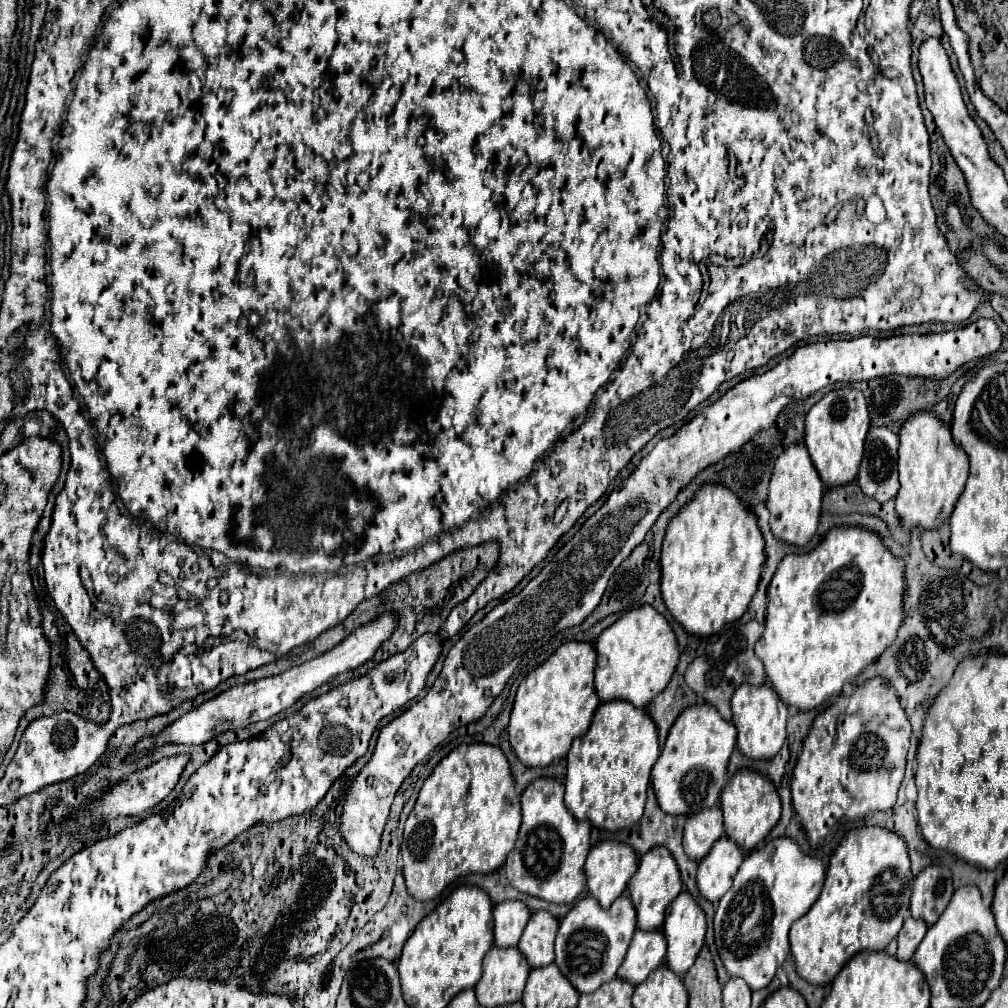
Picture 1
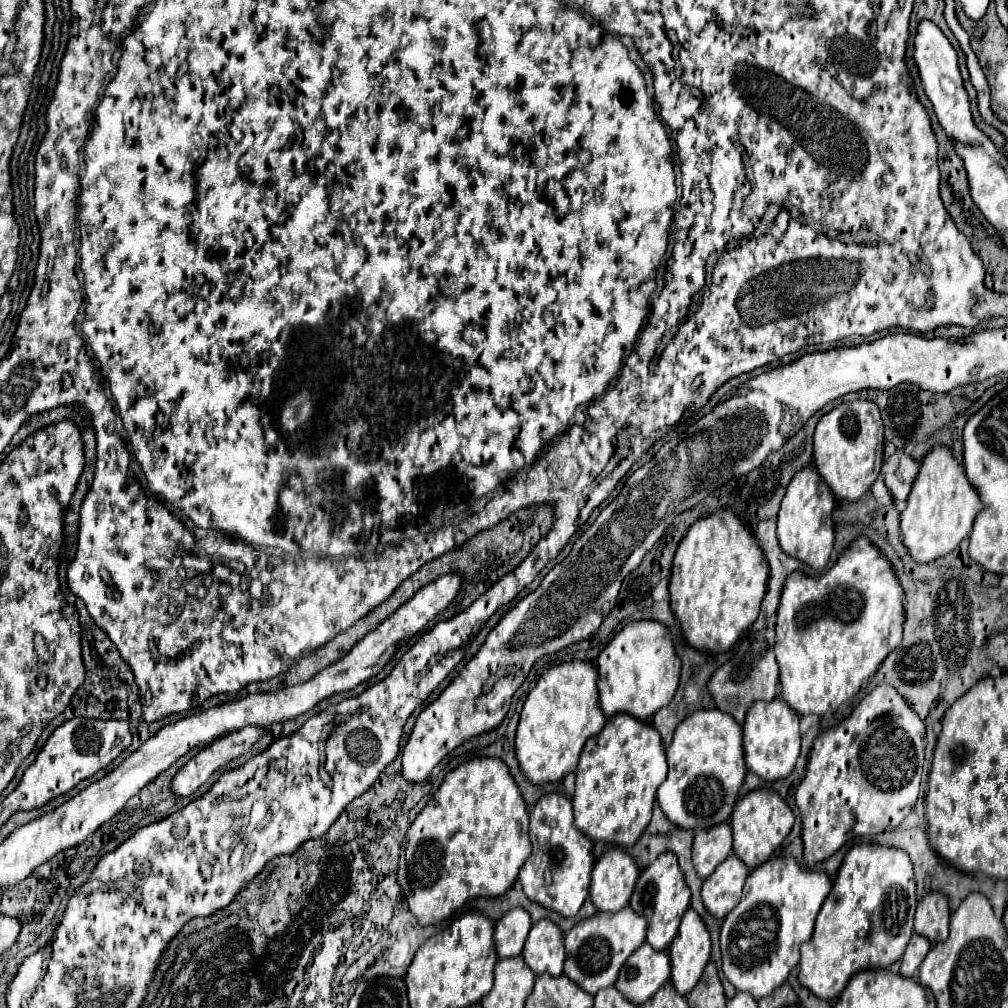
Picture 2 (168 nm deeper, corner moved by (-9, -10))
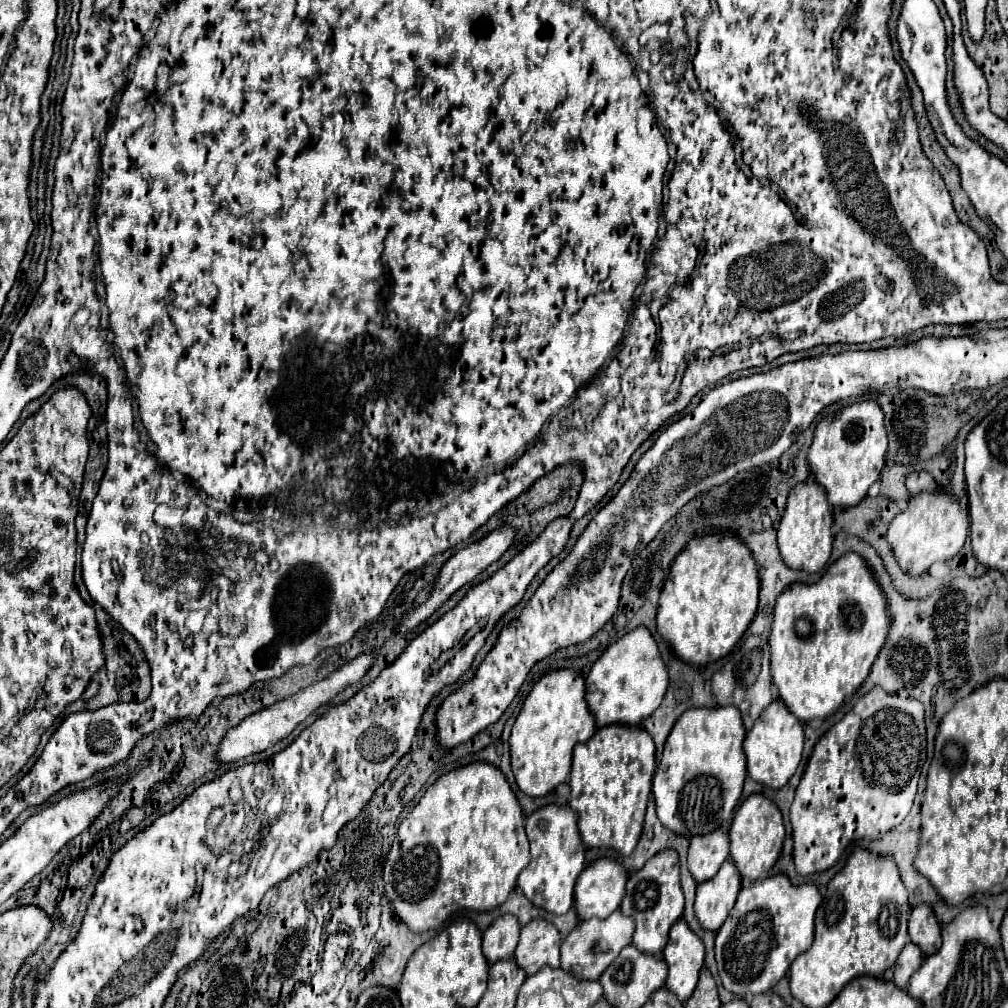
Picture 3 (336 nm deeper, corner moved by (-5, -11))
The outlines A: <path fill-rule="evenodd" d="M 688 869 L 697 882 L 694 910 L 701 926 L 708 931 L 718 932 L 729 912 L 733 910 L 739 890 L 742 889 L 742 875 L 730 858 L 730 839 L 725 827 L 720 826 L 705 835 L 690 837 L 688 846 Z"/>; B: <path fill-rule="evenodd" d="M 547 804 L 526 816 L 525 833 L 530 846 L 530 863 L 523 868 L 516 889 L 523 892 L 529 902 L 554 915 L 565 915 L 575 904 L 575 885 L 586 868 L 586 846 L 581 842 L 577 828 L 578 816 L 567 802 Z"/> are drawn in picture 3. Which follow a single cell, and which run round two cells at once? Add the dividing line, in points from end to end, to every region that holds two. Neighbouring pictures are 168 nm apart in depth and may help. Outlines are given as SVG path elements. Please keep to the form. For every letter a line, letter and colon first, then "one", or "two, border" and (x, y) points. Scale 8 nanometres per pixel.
A: two, border (729, 858), (720, 865), (710, 878), (697, 884)
B: one

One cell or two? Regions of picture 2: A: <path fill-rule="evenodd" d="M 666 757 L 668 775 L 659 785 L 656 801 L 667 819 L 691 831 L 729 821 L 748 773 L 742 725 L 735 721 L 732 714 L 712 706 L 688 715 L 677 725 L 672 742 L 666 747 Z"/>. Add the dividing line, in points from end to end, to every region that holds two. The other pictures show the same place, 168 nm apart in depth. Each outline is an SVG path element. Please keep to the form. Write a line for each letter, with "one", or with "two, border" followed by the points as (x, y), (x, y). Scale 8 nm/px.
A: one

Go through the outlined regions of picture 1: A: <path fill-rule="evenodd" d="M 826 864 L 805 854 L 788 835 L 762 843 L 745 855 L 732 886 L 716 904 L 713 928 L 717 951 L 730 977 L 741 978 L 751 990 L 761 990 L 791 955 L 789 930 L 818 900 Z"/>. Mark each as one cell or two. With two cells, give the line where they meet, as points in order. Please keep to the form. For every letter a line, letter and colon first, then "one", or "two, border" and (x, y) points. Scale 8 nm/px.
A: one

